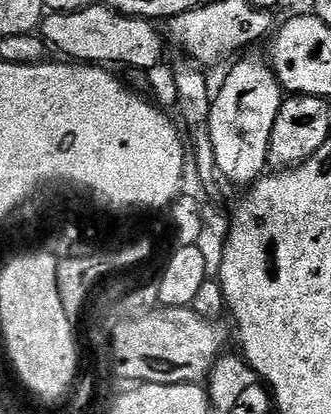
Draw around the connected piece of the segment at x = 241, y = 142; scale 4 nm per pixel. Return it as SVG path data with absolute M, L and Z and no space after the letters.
M242 58L228 72L223 87L214 91L209 133L220 175L235 186L249 188L268 169L269 136L273 136L273 124L277 124L277 112L281 112L285 91L264 59L262 62L259 58Z

